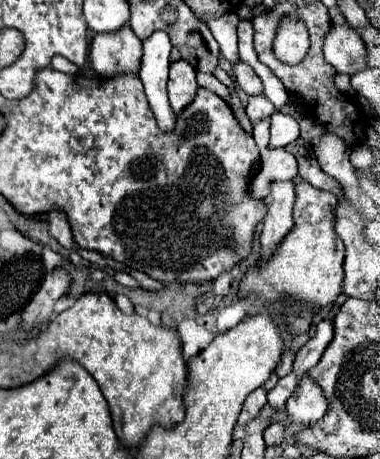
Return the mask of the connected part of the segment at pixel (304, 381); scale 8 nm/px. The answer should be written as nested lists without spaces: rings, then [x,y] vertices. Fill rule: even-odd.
[[[304,373],[298,381],[296,391],[286,401],[288,415],[298,425],[312,425],[320,421],[328,409],[328,399],[324,397],[320,385]]]

